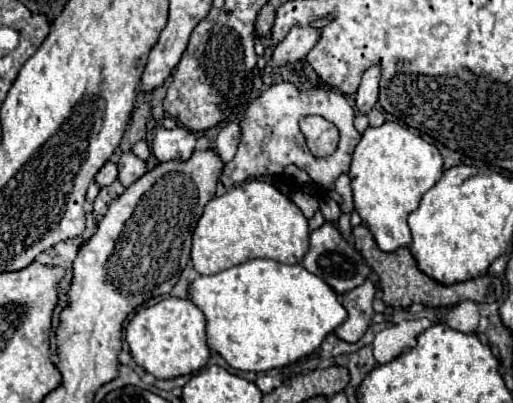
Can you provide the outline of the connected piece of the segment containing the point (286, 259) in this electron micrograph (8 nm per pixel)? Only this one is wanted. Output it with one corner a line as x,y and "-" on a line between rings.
245,181
205,205
193,231
191,263
199,275
215,275
257,257
297,265
303,261
307,245
309,227
303,213
273,185

